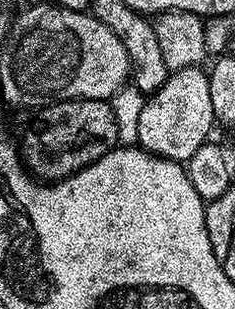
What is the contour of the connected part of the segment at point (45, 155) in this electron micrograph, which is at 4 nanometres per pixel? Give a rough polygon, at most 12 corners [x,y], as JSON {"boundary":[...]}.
{"boundary":[[110,100],[55,101],[17,148],[54,183],[120,144]]}

